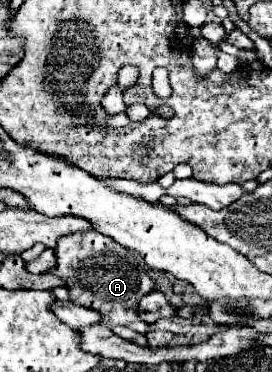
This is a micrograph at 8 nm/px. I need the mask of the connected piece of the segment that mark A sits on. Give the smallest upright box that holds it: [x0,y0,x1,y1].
[51,230,155,334]

